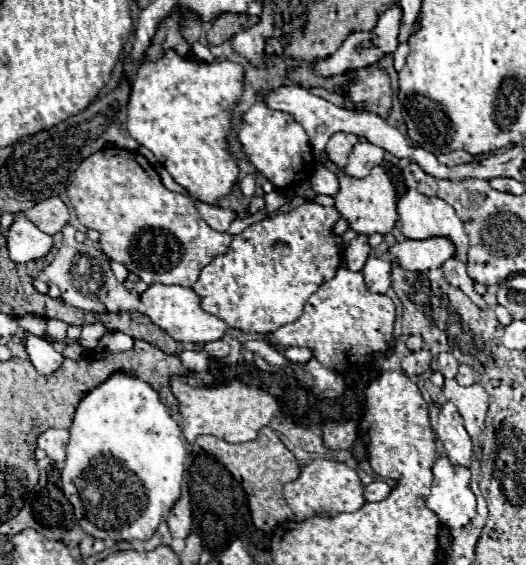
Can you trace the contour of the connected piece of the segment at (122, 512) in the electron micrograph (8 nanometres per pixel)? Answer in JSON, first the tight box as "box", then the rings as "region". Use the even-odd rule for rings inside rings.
{"box":[61,372,187,540],"region":[[[117,372],[81,400],[69,432],[71,438],[67,444],[65,468],[61,470],[61,488],[73,504],[79,526],[99,540],[149,540],[165,514],[169,514],[181,498],[187,456],[183,432],[171,418],[169,408],[161,404],[159,394],[147,382]]]}

